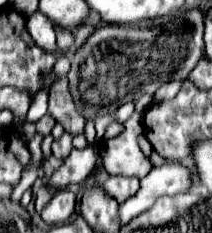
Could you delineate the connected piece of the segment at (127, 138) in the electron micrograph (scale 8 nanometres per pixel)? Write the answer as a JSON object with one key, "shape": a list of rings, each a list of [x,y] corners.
{"shape":[[[134,113],[124,123],[124,127],[126,129],[118,137],[104,141],[100,151],[102,165],[110,175],[128,175],[142,179],[152,169],[150,159],[140,151],[136,141],[142,133],[142,115]]]}

